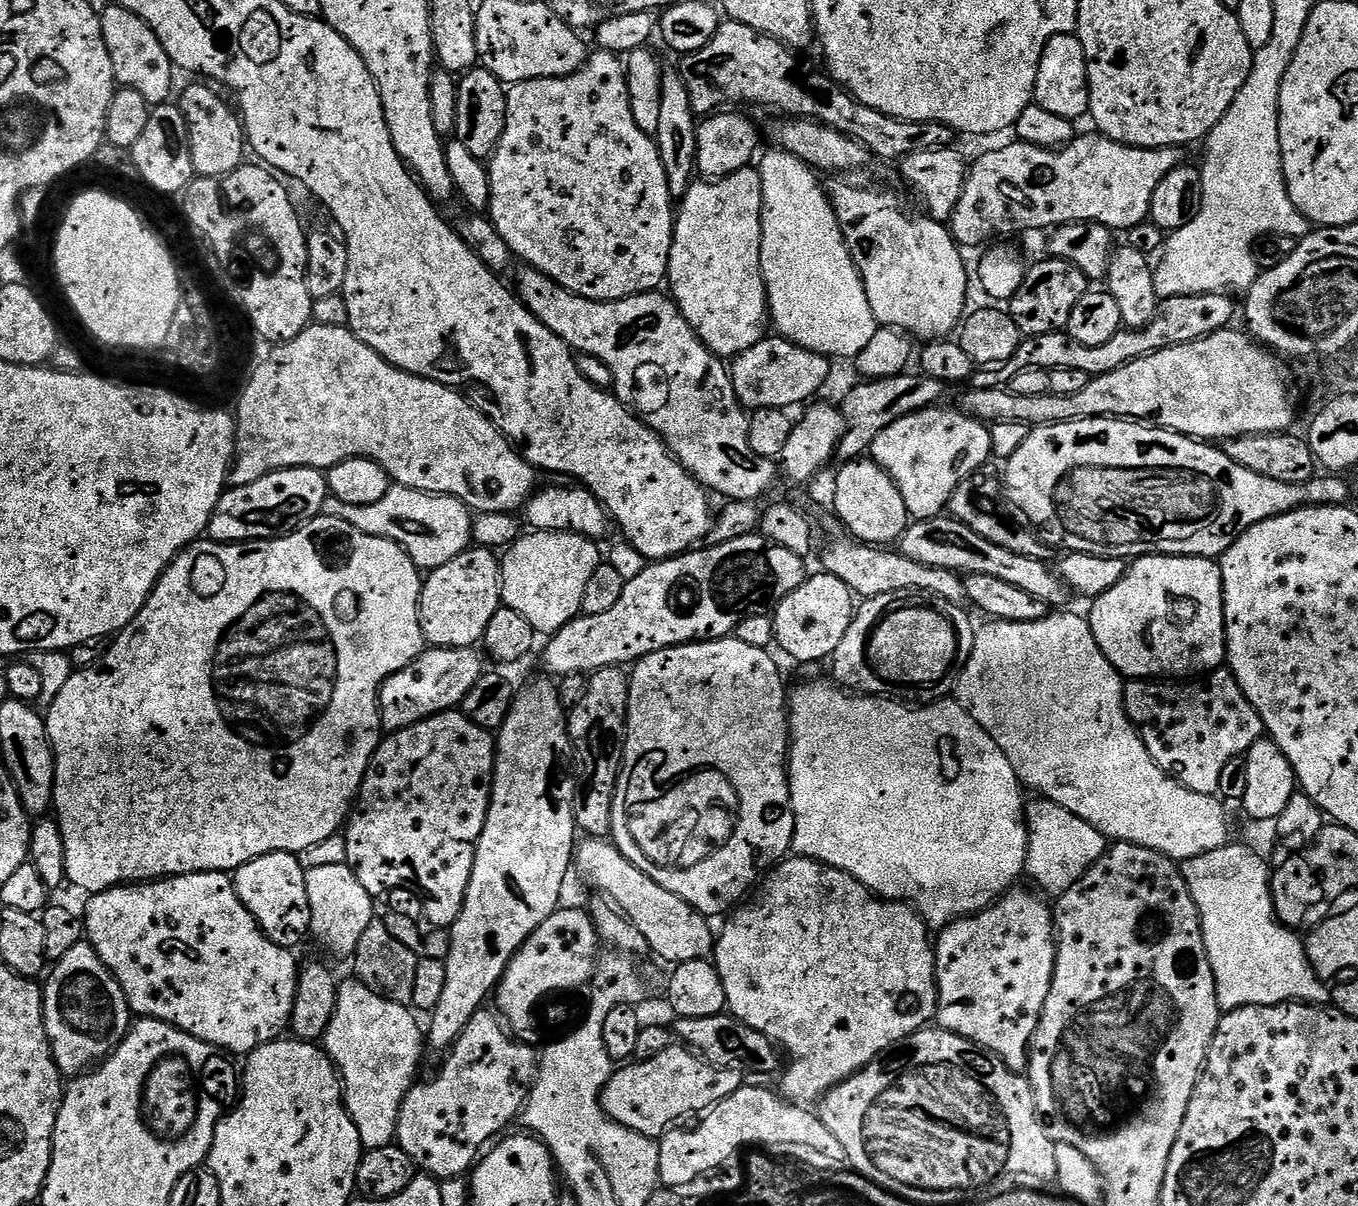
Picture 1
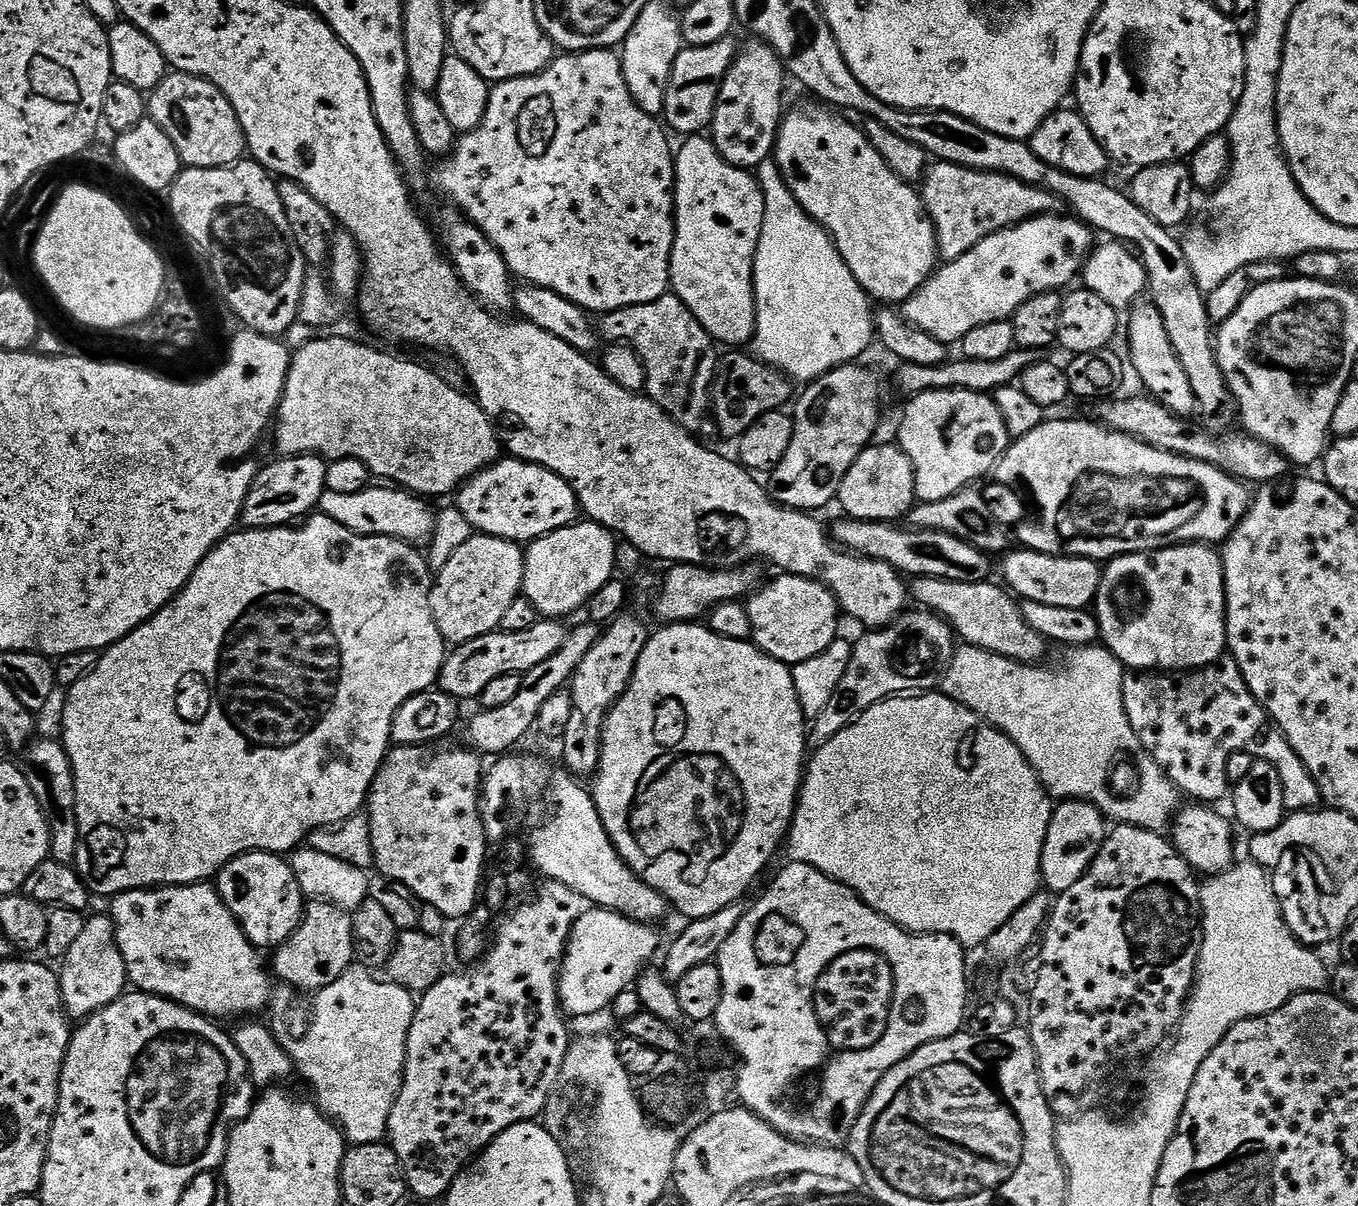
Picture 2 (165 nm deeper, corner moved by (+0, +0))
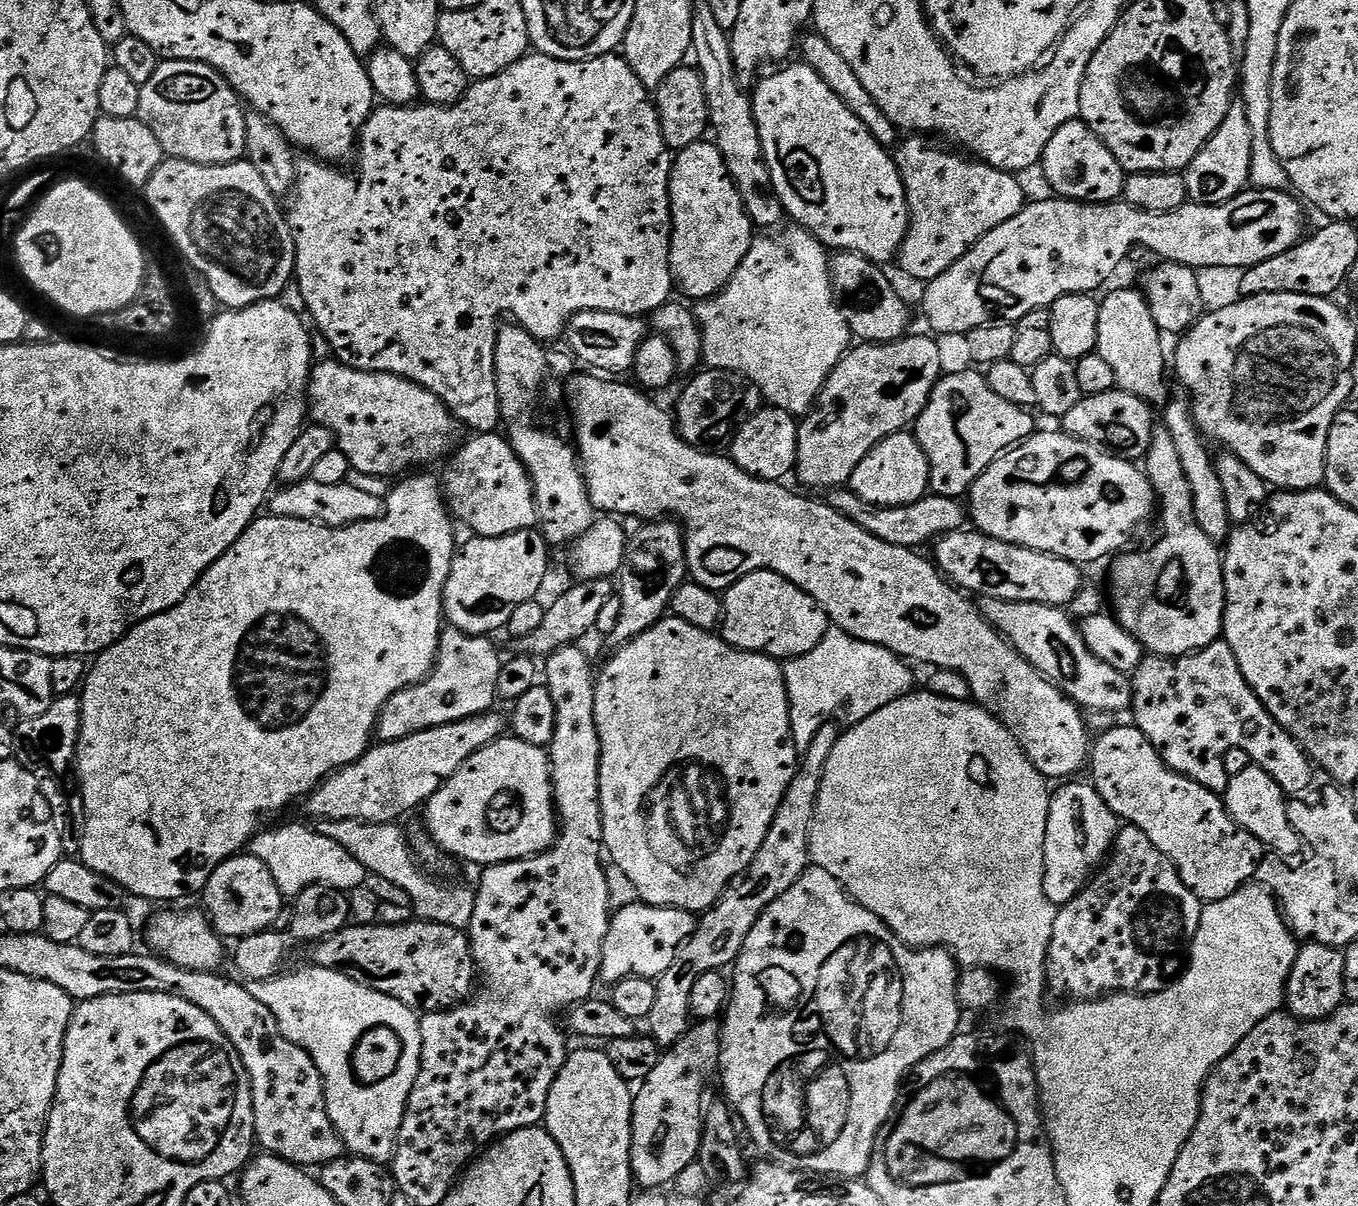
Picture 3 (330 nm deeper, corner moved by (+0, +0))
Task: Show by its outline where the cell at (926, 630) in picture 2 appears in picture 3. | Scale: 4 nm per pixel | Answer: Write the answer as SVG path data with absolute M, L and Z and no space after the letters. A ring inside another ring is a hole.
M832 722L824 724L814 736L814 742L810 742L808 749L803 751L804 765L793 774L792 781L787 781L778 814L774 814L774 822L770 822L766 842L762 842L758 854L754 854L742 879L733 883L699 917L694 934L680 948L674 962L670 962L670 970L656 977L654 1006L648 1015L646 1027L661 1049L676 1047L688 1032L692 1020L690 993L694 990L694 982L698 982L702 974L719 972L735 965L750 930L754 930L754 922L758 922L770 902L782 898L782 894L786 894L786 890L790 890L790 886L794 886L794 882L798 882L798 878L810 866L810 830L818 806L818 794L822 790L824 767L838 739L836 726Z

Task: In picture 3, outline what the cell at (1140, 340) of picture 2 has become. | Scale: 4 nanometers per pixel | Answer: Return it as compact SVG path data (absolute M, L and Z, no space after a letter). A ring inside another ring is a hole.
M1184 394L1173 395L1162 412L1162 423L1168 427L1175 448L1178 450L1178 462L1182 462L1182 470L1186 470L1186 482L1190 482L1192 501L1194 502L1194 518L1202 531L1215 544L1223 545L1234 531L1230 518L1230 510L1226 507L1226 493L1222 490L1222 481L1218 479L1218 470L1214 463L1213 453L1208 453L1209 445L1201 436L1196 420L1192 416L1189 397Z

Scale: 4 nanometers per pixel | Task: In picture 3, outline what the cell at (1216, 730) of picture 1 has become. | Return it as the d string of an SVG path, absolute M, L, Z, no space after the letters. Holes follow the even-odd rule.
M1221 638L1197 652L1179 659L1167 656L1145 655L1144 661L1136 672L1131 673L1132 707L1135 727L1160 751L1160 756L1175 772L1189 776L1206 790L1216 792L1226 784L1224 774L1224 755L1226 750L1241 748L1250 754L1255 767L1266 770L1278 786L1282 786L1284 795L1289 798L1300 798L1312 784L1314 765L1304 753L1300 743L1290 735L1265 710L1263 702L1254 694L1254 690L1246 682L1242 670L1238 666L1238 658L1234 658L1234 650L1230 650L1227 640Z

